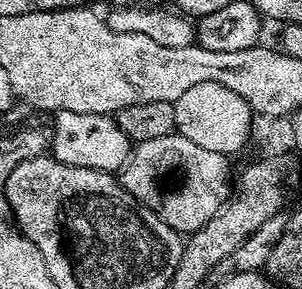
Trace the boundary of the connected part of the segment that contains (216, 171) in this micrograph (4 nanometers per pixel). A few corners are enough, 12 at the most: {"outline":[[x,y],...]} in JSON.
{"outline":[[178,133],[142,143],[126,182],[148,205],[180,163],[159,214],[175,231],[202,229],[230,198],[229,156]]}

